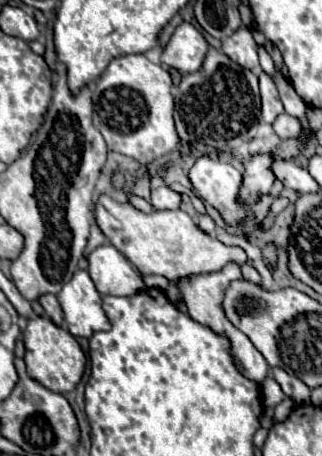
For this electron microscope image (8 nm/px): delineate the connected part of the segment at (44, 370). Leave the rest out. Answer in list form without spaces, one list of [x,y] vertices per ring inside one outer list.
[[[35,316],[27,320],[27,326],[23,330],[23,342],[25,342],[25,364],[27,364],[27,372],[31,378],[39,380],[43,386],[47,386],[53,392],[71,392],[83,372],[85,372],[85,364],[87,358],[79,346],[79,342],[63,328],[59,328],[57,324],[53,324],[53,320],[49,316]]]

